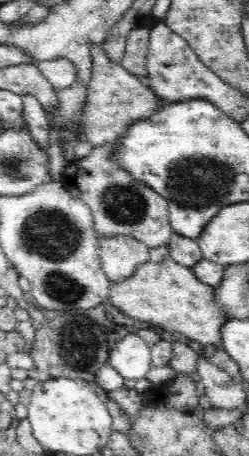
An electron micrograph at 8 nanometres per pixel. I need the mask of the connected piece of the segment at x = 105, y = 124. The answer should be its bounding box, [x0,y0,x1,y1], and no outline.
[80,44,169,147]

